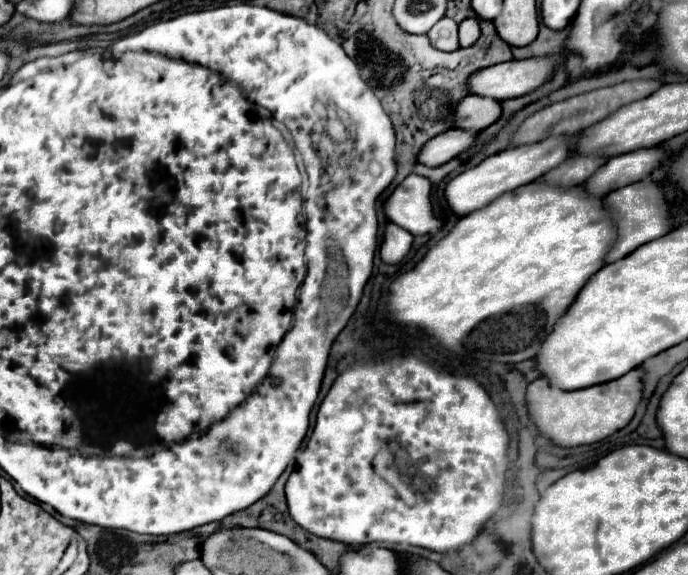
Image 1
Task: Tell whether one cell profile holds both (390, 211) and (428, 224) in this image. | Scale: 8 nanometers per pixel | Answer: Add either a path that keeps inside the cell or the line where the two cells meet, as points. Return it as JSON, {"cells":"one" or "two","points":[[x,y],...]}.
{"cells":"one","points":[[415,222]]}

